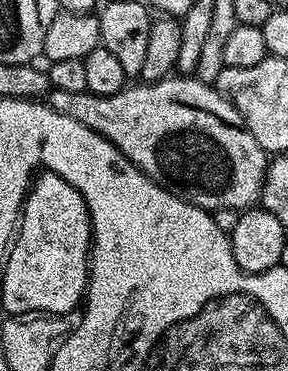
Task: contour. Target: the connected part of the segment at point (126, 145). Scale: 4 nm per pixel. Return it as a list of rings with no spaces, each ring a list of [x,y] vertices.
[[[171,75],[159,81],[134,84],[121,89],[116,95],[96,95],[89,91],[81,93],[80,91],[60,91],[59,89],[51,88],[50,92],[46,94],[44,101],[45,104],[50,106],[52,111],[58,112],[59,115],[68,115],[68,119],[76,119],[76,123],[84,123],[84,127],[88,127],[100,134],[101,137],[109,139],[135,167],[140,171],[144,171],[144,175],[148,175],[157,185],[162,185],[165,189],[172,190],[176,196],[192,202],[193,205],[199,205],[202,209],[211,211],[220,208],[234,208],[239,211],[245,211],[261,198],[262,184],[266,178],[268,154],[266,150],[260,147],[260,143],[256,143],[256,135],[252,135],[252,131],[244,123],[240,111],[236,111],[236,107],[230,102],[229,96],[221,88],[199,81],[197,76],[194,75]]]

